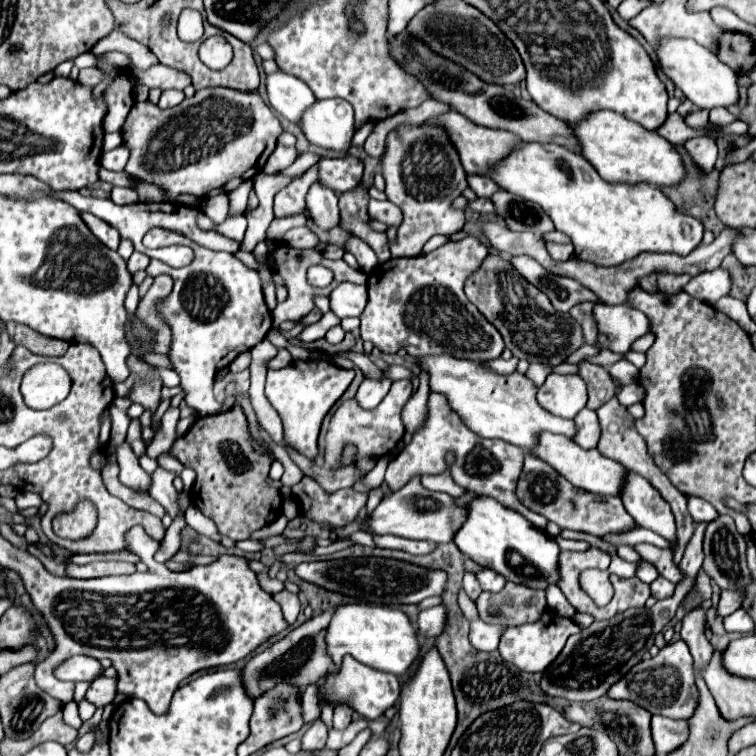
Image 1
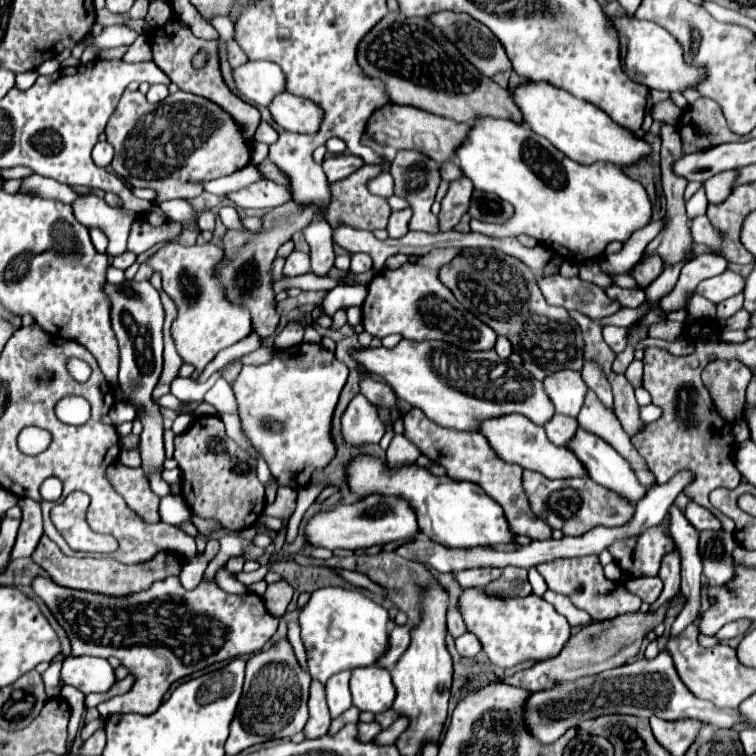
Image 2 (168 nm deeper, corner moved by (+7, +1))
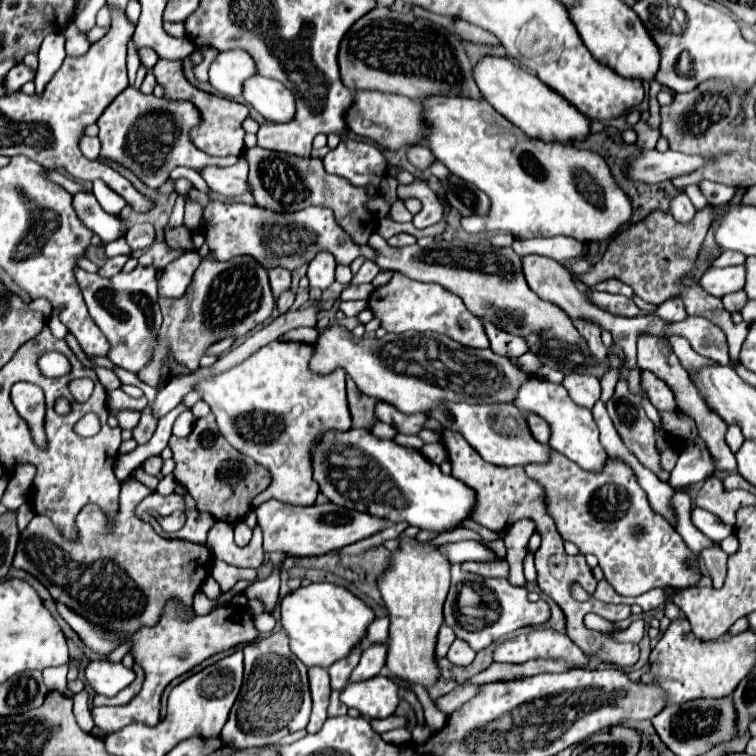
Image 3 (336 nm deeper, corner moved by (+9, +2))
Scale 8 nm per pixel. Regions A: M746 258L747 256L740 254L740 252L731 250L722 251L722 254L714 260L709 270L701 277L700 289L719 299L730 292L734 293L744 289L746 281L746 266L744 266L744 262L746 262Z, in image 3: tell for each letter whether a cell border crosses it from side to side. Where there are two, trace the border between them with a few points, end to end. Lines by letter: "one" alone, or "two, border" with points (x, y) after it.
A: two, border (743, 265), (738, 264), (718, 268), (710, 266)

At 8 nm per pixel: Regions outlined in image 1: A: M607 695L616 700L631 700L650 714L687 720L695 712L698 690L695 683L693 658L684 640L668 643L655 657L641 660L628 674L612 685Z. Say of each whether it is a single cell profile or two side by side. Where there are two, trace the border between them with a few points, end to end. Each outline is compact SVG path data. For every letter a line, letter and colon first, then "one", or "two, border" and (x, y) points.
A: one

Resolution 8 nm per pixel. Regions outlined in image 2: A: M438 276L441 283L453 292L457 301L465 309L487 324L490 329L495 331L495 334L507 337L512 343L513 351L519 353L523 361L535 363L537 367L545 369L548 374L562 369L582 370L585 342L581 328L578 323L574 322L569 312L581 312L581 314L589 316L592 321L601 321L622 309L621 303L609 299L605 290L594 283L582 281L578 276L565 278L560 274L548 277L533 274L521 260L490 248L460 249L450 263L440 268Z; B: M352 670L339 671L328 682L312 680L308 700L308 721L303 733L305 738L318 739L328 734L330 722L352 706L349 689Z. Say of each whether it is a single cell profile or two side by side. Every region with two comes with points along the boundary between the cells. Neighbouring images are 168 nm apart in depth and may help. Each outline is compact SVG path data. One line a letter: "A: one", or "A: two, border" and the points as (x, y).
A: two, border (537, 275), (537, 286), (542, 296), (551, 305), (562, 306), (568, 312)
B: two, border (324, 684), (325, 702), (329, 715), (332, 718)

